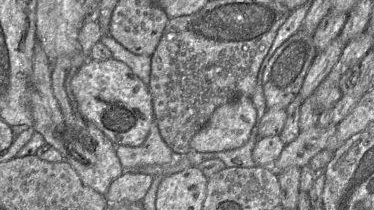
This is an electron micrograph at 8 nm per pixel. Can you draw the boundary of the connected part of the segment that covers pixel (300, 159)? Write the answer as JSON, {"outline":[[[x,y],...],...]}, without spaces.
{"outline":[[[315,125],[300,131],[295,140],[286,144],[278,159],[271,166],[277,174],[292,166],[302,168],[320,151],[326,149],[328,140],[335,134],[336,125],[321,127]]]}

